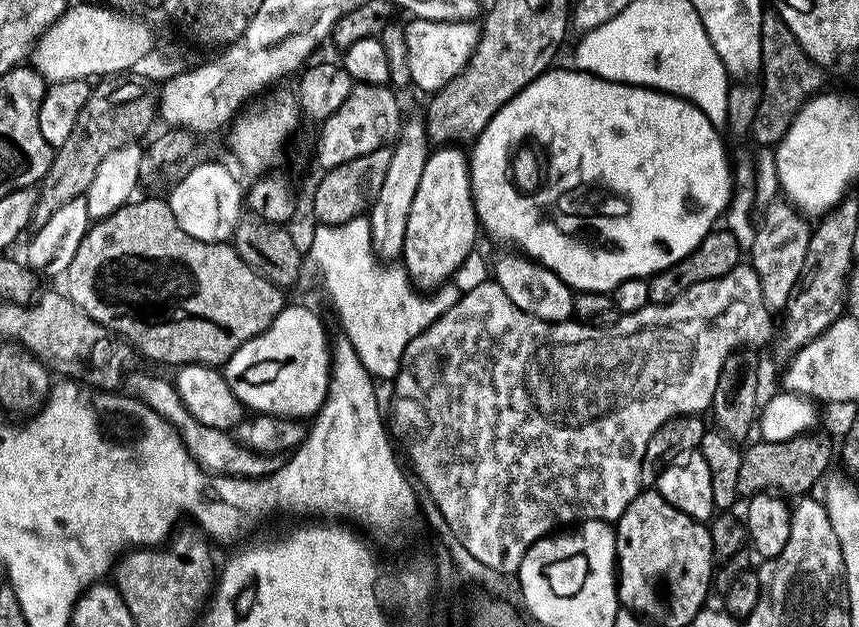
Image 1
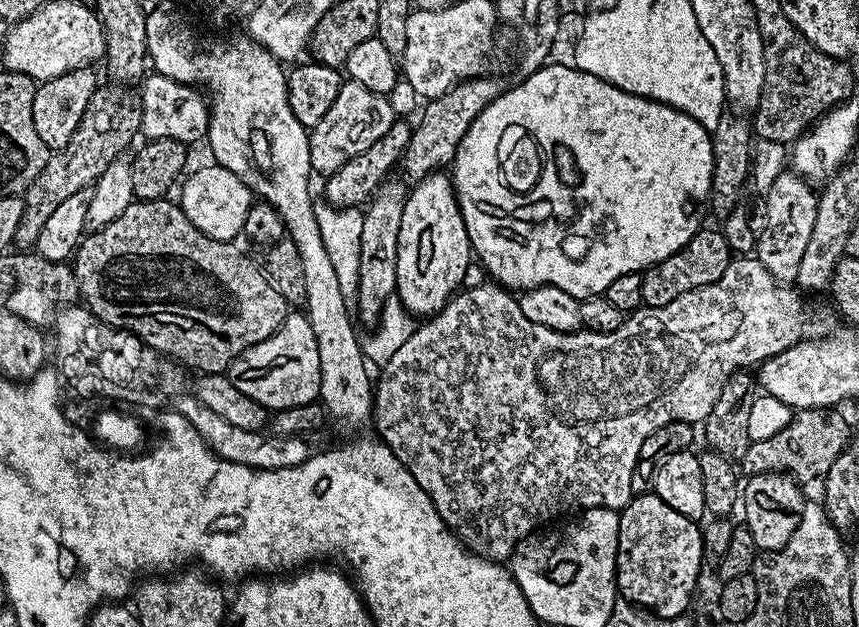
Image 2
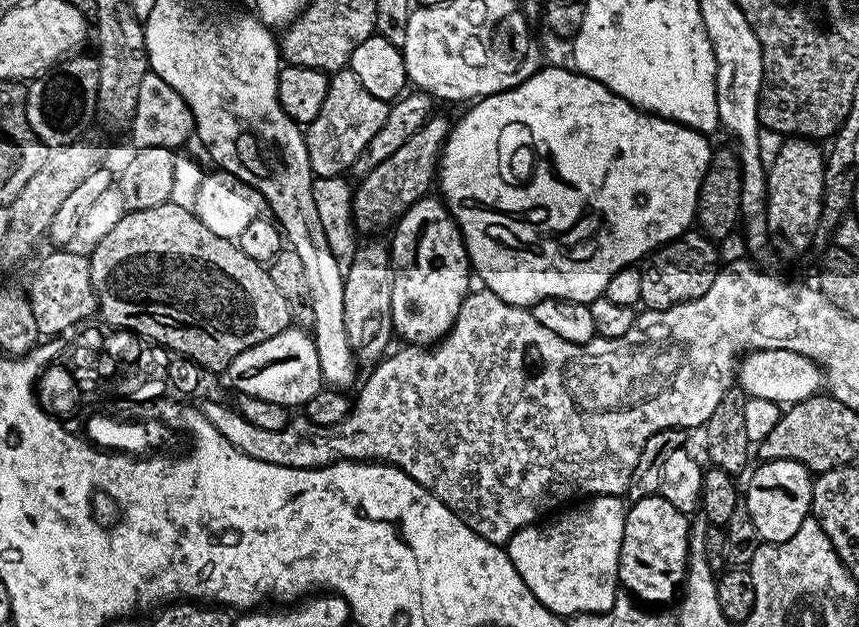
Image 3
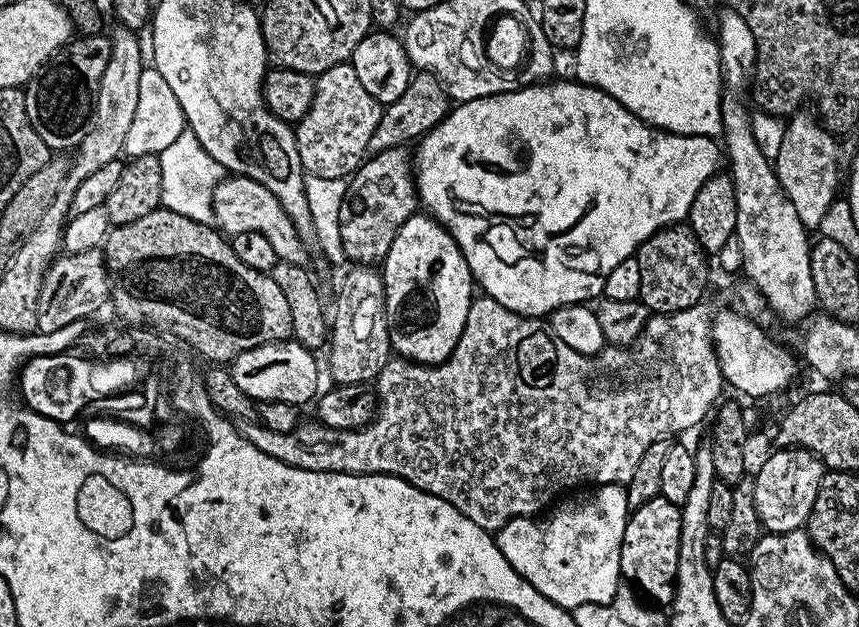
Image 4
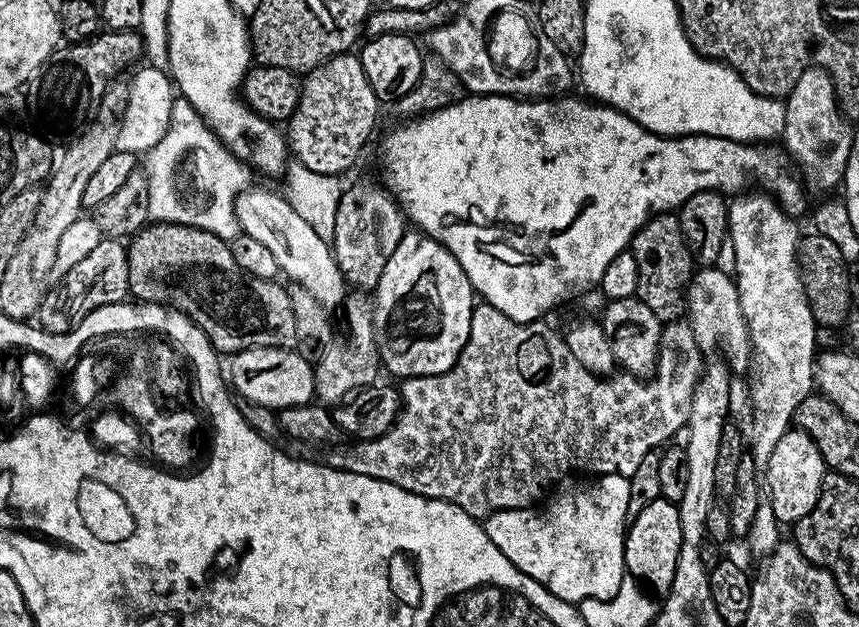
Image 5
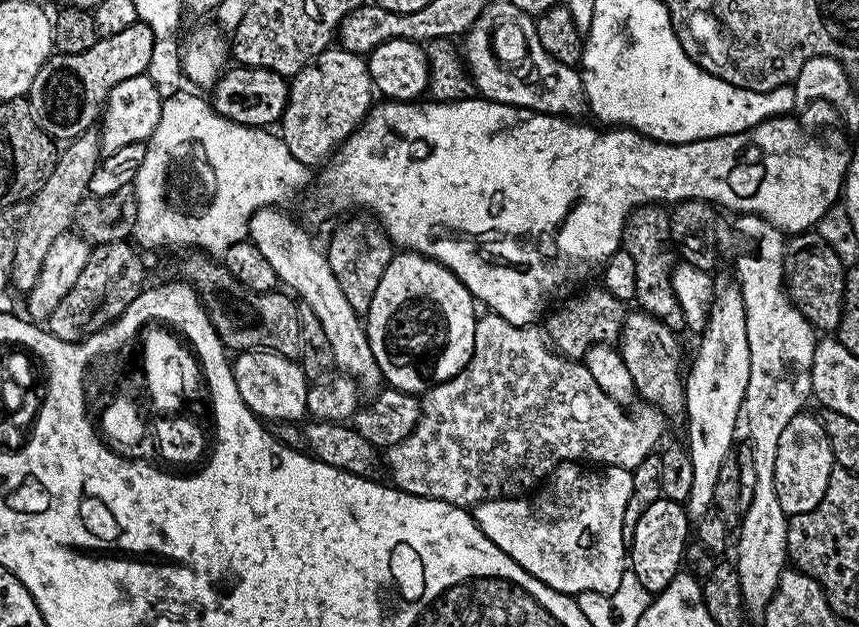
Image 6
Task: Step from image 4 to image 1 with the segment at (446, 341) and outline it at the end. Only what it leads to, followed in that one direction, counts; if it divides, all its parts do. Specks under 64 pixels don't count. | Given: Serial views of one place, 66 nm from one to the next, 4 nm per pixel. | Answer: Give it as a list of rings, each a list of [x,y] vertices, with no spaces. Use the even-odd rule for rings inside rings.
[[[440,146],[435,150],[429,151],[426,166],[422,166],[422,182],[418,182],[418,190],[414,194],[414,202],[410,206],[410,219],[406,222],[406,238],[404,239],[404,250],[402,253],[402,264],[406,267],[411,276],[411,283],[420,290],[435,290],[445,283],[452,275],[463,266],[468,260],[468,255],[472,252],[472,247],[476,244],[476,232],[478,233],[478,221],[476,218],[476,207],[472,201],[472,183],[468,173],[468,156],[460,146]]]

